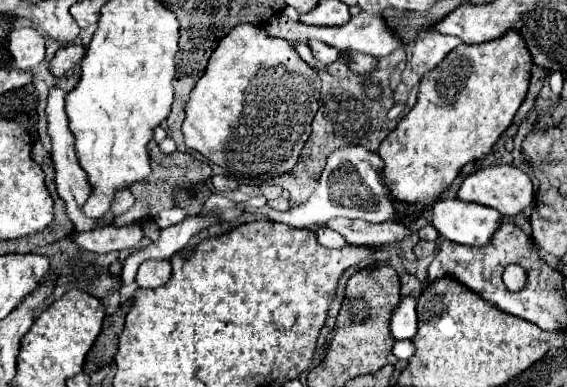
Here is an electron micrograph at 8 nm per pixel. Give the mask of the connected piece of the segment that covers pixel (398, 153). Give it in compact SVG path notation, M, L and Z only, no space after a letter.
M508 30L498 40L460 44L440 66L426 72L420 80L416 106L378 150L384 160L384 180L388 180L392 194L406 202L432 204L454 182L464 164L486 158L522 106L532 66L534 60L524 38L516 30Z

